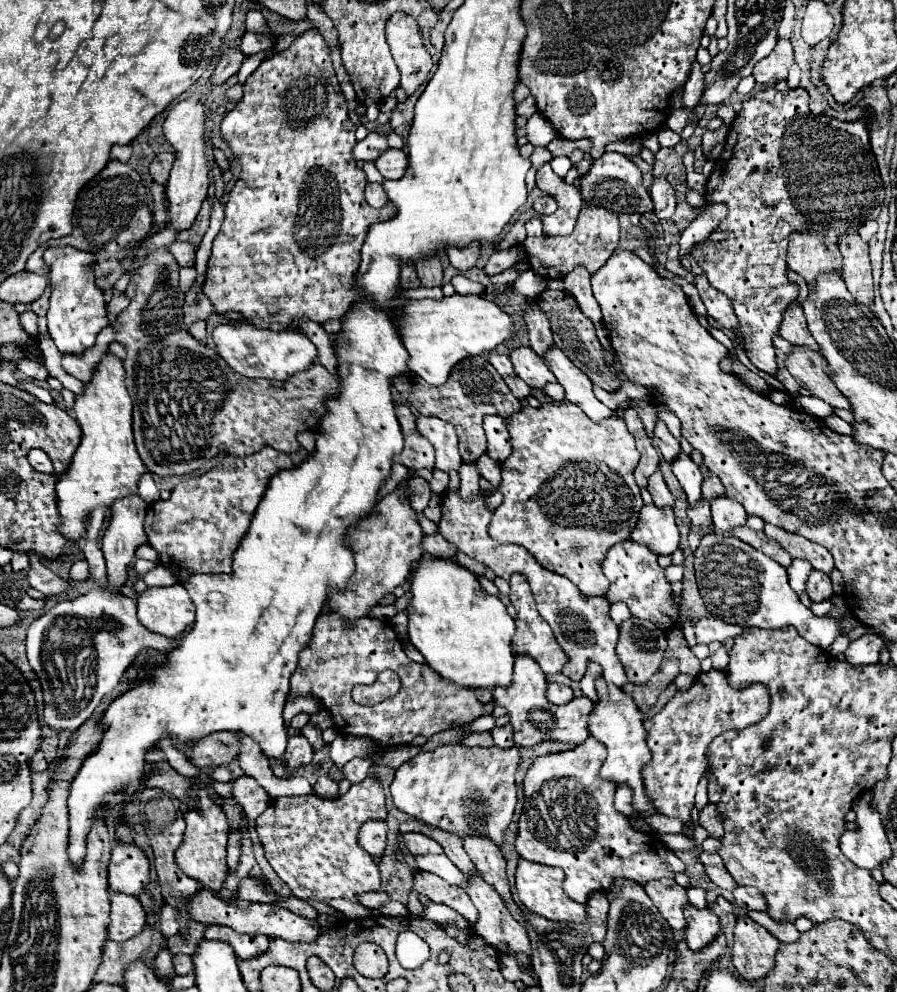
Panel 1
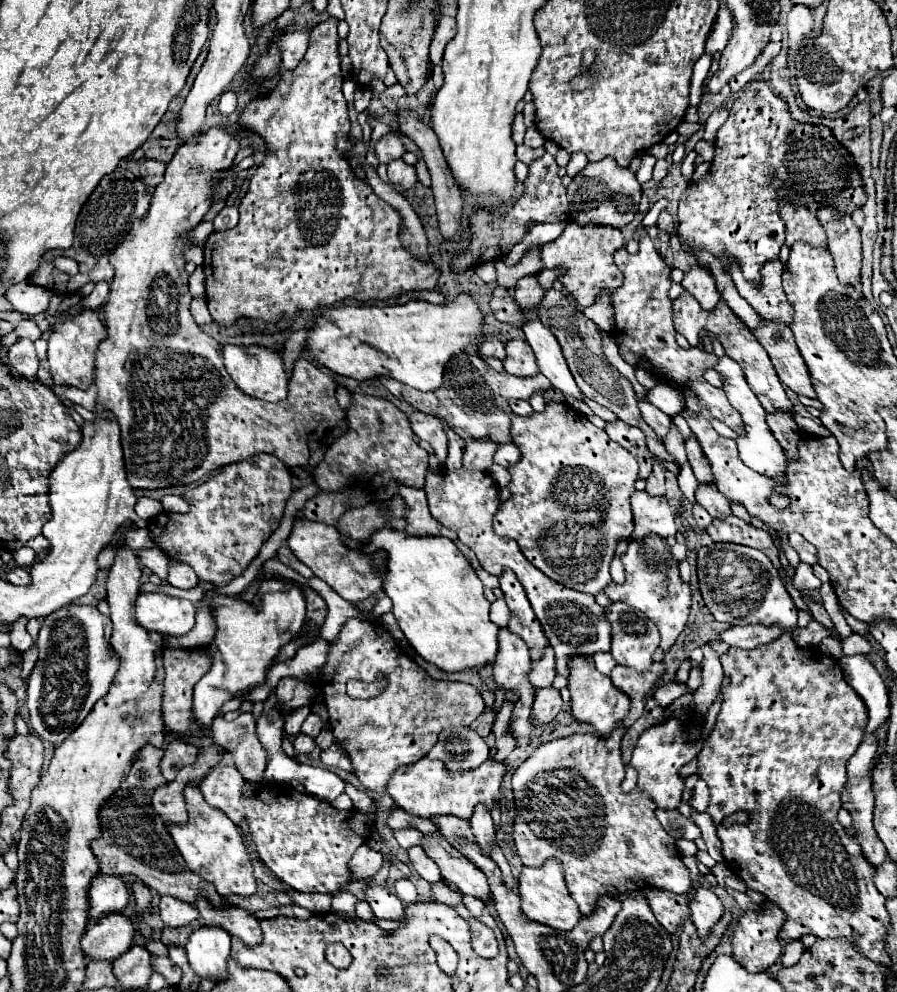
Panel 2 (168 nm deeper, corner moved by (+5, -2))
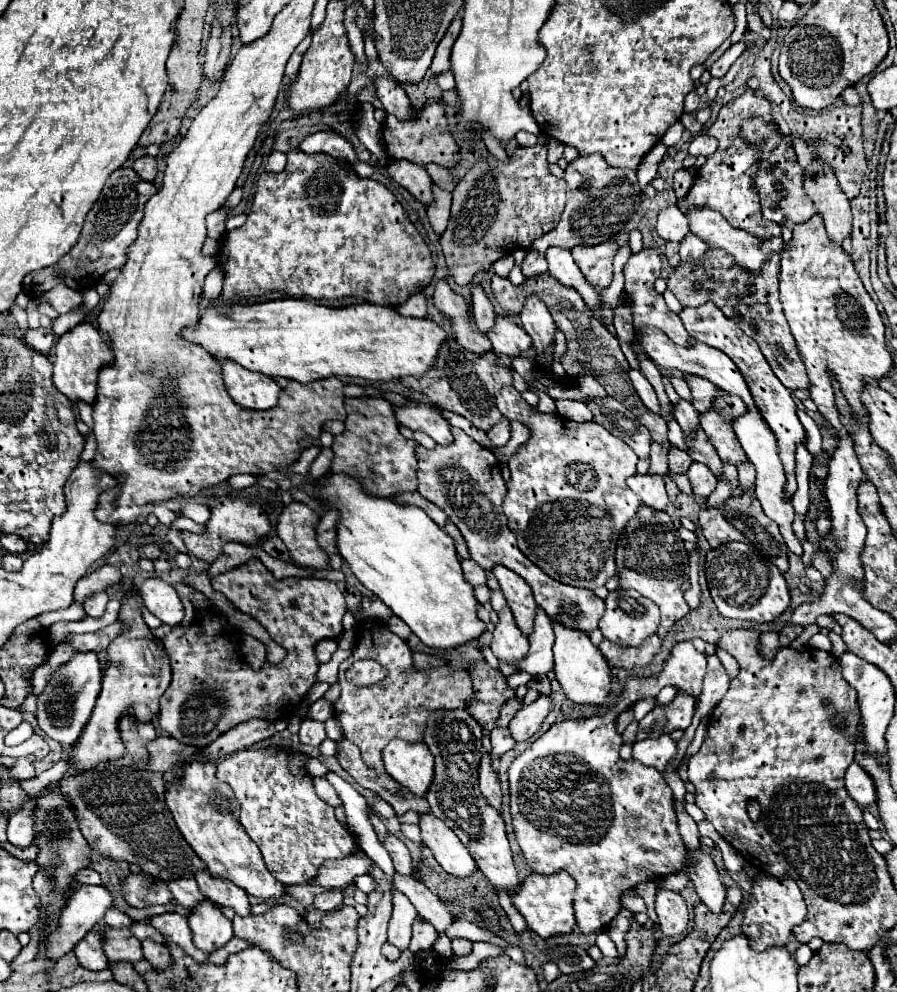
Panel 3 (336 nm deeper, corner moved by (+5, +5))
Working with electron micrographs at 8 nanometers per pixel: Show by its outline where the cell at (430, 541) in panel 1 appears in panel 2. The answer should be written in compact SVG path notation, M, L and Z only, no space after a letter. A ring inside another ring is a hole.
M401 485L401 489L397 489L397 495L401 495L409 505L409 513L405 517L407 519L405 533L417 535L417 537L441 535L441 525L431 517L429 507L427 507L427 495L423 489L413 489L413 487Z

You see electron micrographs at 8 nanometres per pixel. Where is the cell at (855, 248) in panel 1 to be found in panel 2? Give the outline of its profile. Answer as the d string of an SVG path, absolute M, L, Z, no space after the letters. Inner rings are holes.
M831 207L819 209L819 223L823 225L829 243L827 249L835 259L835 269L841 283L861 285L861 235L853 219Z

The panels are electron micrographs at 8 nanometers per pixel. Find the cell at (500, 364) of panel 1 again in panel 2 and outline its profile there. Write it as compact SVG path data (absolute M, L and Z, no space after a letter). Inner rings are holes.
M481 339L479 341L479 353L483 357L495 357L495 359L505 359L505 345L499 339Z

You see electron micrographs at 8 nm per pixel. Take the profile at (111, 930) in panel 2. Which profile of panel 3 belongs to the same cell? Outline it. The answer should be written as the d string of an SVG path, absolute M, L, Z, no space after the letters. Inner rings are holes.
M91 930L77 946L75 946L75 956L79 960L79 966L87 968L87 970L93 970L93 972L99 972L99 970L105 970L109 966L109 960L103 952L103 940L101 940L101 934L97 930Z

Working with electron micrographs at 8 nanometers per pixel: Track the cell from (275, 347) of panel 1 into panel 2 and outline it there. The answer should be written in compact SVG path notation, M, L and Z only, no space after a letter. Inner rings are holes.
M225 345L223 347L223 359L225 359L225 369L233 377L239 389L245 393L265 399L265 401L281 401L287 397L289 391L289 379L285 373L285 363L283 363L283 353L271 347L261 347L261 345L251 345L251 347L241 347L241 345Z

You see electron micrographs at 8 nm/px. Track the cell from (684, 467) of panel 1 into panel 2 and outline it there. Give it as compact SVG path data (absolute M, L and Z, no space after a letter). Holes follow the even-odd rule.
M671 427L669 435L663 439L665 441L665 449L669 451L669 455L673 455L673 461L677 467L681 467L683 463L687 463L687 455L685 455L685 439L679 435L679 431L675 427Z

